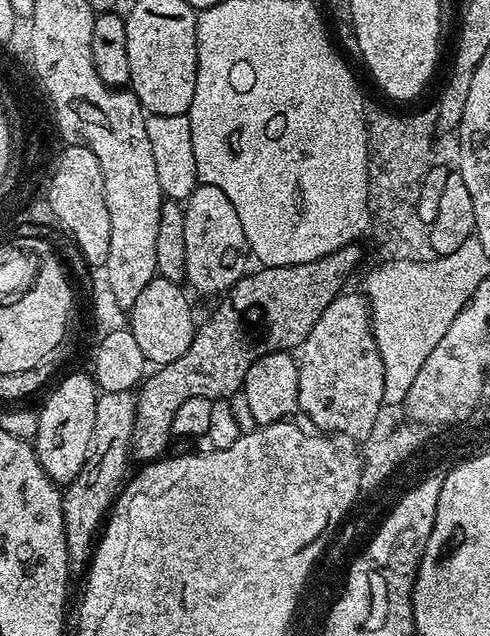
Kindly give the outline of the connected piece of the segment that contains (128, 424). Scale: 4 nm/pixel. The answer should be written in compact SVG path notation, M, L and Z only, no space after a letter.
M100 392L96 397L94 434L90 434L90 450L86 454L86 462L62 492L62 518L66 530L68 562L75 564L76 568L92 559L98 533L105 523L114 497L129 475L128 464L130 465L137 403L137 397L132 392Z

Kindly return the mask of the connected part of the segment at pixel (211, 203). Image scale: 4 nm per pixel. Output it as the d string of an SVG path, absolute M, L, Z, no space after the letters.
M197 184L183 205L185 216L185 274L186 284L193 293L219 297L232 288L249 271L250 249L242 222L234 211L234 202L218 190L218 186Z

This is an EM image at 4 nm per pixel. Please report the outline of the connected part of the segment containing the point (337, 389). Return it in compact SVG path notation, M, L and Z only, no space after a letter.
M345 291L330 302L317 324L310 331L298 352L298 402L299 411L308 415L307 423L313 429L337 437L349 436L352 440L364 440L373 435L384 402L384 363L376 348L372 333L370 305L359 291Z

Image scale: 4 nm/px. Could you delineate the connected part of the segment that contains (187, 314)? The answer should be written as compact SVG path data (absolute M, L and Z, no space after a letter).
M159 275L142 290L142 294L138 294L138 302L134 302L129 315L132 317L126 324L149 365L166 366L174 362L174 358L182 358L189 349L198 324L192 321L192 304L187 295L189 293L179 283Z

